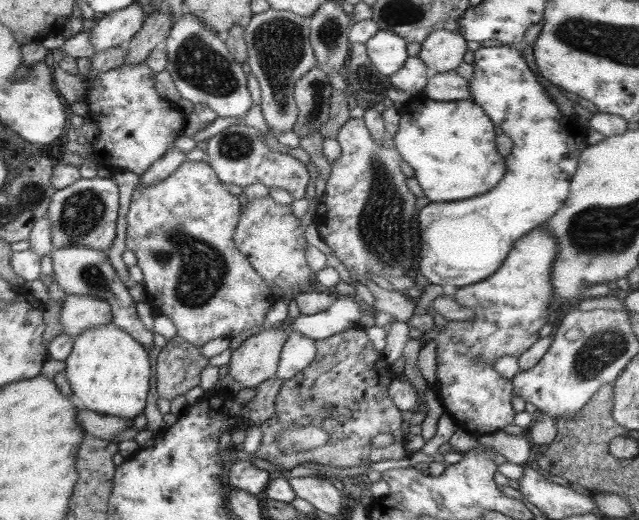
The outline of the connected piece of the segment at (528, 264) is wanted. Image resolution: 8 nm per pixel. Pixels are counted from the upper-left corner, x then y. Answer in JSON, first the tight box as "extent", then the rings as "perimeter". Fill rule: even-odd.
{"extent":[421,227,559,437],"perimeter":[[[544,227],[530,230],[513,243],[503,265],[489,278],[456,290],[455,300],[466,310],[475,311],[473,320],[463,323],[449,320],[445,329],[436,327],[424,333],[427,341],[421,344],[437,343],[435,388],[458,428],[480,437],[514,424],[512,380],[499,376],[495,363],[502,356],[519,358],[540,338],[538,332],[547,324],[553,304],[552,269],[559,249],[556,236]],[[474,356],[480,358],[474,360]]]}

